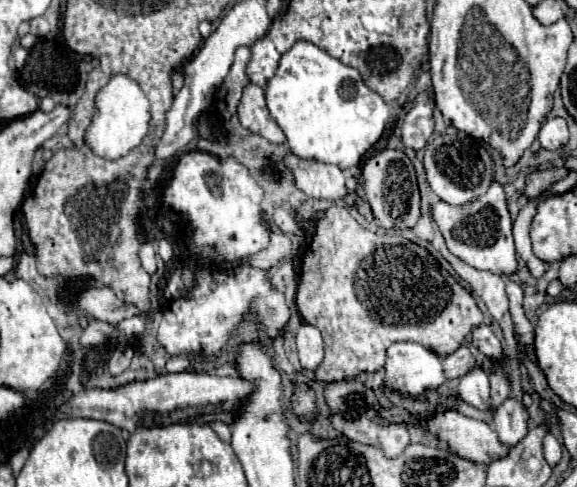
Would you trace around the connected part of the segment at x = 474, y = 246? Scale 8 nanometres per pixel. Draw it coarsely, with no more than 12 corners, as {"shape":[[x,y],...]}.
{"shape":[[504,187],[434,219],[450,251],[476,269],[516,271]]}

